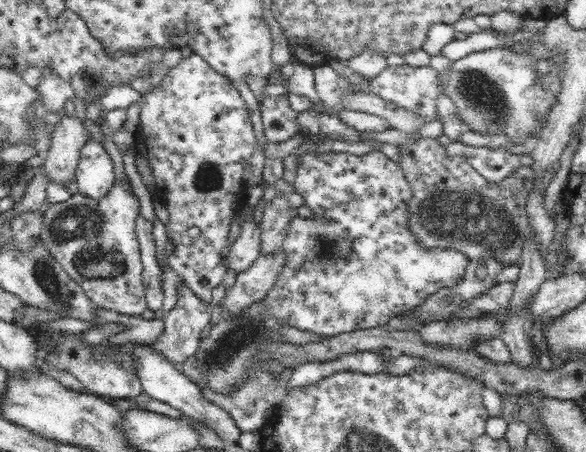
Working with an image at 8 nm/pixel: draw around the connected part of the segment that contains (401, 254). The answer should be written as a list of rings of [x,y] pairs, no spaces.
[[[370,151],[362,156],[349,153],[309,153],[301,156],[299,159],[298,168],[290,179],[297,191],[305,195],[306,205],[310,206],[315,212],[316,219],[296,218],[295,225],[291,227],[288,237],[284,242],[284,249],[288,254],[287,264],[280,272],[275,286],[269,291],[267,298],[264,299],[270,311],[274,312],[279,318],[286,320],[286,324],[296,326],[297,329],[302,331],[310,331],[325,338],[374,328],[377,325],[385,326],[390,321],[391,316],[401,312],[403,307],[413,308],[417,304],[423,304],[428,296],[435,294],[440,288],[452,287],[462,281],[466,264],[468,263],[465,255],[453,249],[429,251],[421,247],[413,239],[413,234],[407,228],[407,200],[410,198],[410,189],[395,160],[391,160],[381,151]]]

